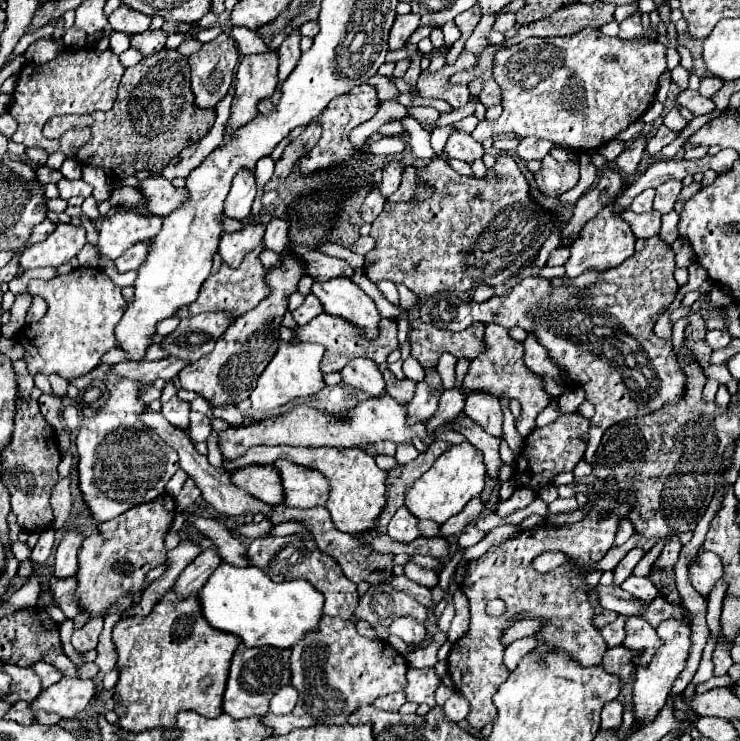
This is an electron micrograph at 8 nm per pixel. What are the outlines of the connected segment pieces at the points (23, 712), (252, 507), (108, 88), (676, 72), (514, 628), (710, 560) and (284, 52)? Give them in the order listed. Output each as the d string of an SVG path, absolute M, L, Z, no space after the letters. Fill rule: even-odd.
M17 702L17 704L7 712L5 718L17 720L19 724L35 724L35 722L39 722L39 720L35 718L35 712L29 708L29 702Z
M145 412L141 414L141 420L145 422L145 426L149 426L155 434L159 434L181 458L181 470L199 486L199 490L203 492L203 498L205 502L209 502L217 512L229 516L229 518L239 518L239 516L245 516L247 512L263 512L267 518L269 518L269 510L271 506L269 504L263 504L261 500L249 496L245 490L237 488L233 482L231 482L231 472L225 470L225 468L215 468L207 462L207 456L201 456L197 450L195 450L195 444L191 442L191 438L183 432L183 430L173 430L173 426L169 426L169 422L165 422L163 414L161 412Z
M79 48L79 50L59 50L59 54L45 62L45 64L25 64L19 72L17 88L13 94L13 102L9 106L9 114L17 120L17 130L11 136L11 140L23 144L23 146L39 146L47 154L51 152L63 152L69 158L73 158L71 148L83 146L91 138L89 126L67 132L61 138L49 140L43 136L43 124L47 118L57 114L91 114L97 110L111 110L117 86L123 76L125 68L119 62L119 56L113 54L109 48L99 52L97 48ZM31 66L31 72L29 72Z
M677 66L671 70L671 80L679 86L679 92L687 88L687 80L689 80L689 72L683 66Z
M539 618L519 620L519 622L511 624L509 628L505 628L505 632L503 632L503 636L501 636L501 644L505 644L505 648L507 648L511 642L515 642L515 640L519 640L519 638L525 638L525 636L533 636L533 634L537 634L541 628L543 628L543 620L539 620Z
M703 550L697 562L689 564L689 582L701 596L709 596L711 588L715 586L721 574L723 574L723 564L719 556L713 552Z
M293 30L289 34L289 38L285 38L285 42L281 44L279 48L279 84L287 78L287 74L295 68L299 56L301 56L301 50L299 50L299 40L301 40L301 34L299 30Z

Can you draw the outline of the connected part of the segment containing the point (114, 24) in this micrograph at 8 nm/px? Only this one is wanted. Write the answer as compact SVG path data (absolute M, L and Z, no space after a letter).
M121 4L119 10L115 10L111 16L109 16L109 24L115 32L125 32L129 36L133 34L141 34L149 28L149 22L151 18L141 14L141 12L135 12L133 8Z

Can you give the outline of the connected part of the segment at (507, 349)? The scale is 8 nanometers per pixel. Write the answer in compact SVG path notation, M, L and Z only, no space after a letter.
M487 324L485 328L485 344L487 350L477 358L477 362L469 364L469 370L463 378L463 384L467 388L485 388L493 396L507 394L509 398L515 398L521 402L521 416L515 420L515 428L521 434L521 438L527 438L535 430L535 418L537 414L549 404L549 394L545 394L541 380L525 366L523 362L523 344L515 342L503 326Z

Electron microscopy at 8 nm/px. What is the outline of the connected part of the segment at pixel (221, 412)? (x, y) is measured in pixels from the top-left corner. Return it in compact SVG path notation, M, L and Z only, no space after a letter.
M219 406L219 408L215 408L213 410L213 414L211 414L213 418L221 418L221 420L225 420L227 424L231 424L231 426L241 426L243 424L243 414L237 410L237 406Z

